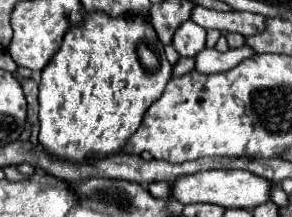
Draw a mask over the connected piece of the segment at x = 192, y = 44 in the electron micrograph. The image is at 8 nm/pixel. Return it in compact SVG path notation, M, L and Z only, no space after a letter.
M185 21L173 37L173 47L181 57L195 57L205 49L205 29L193 21Z

